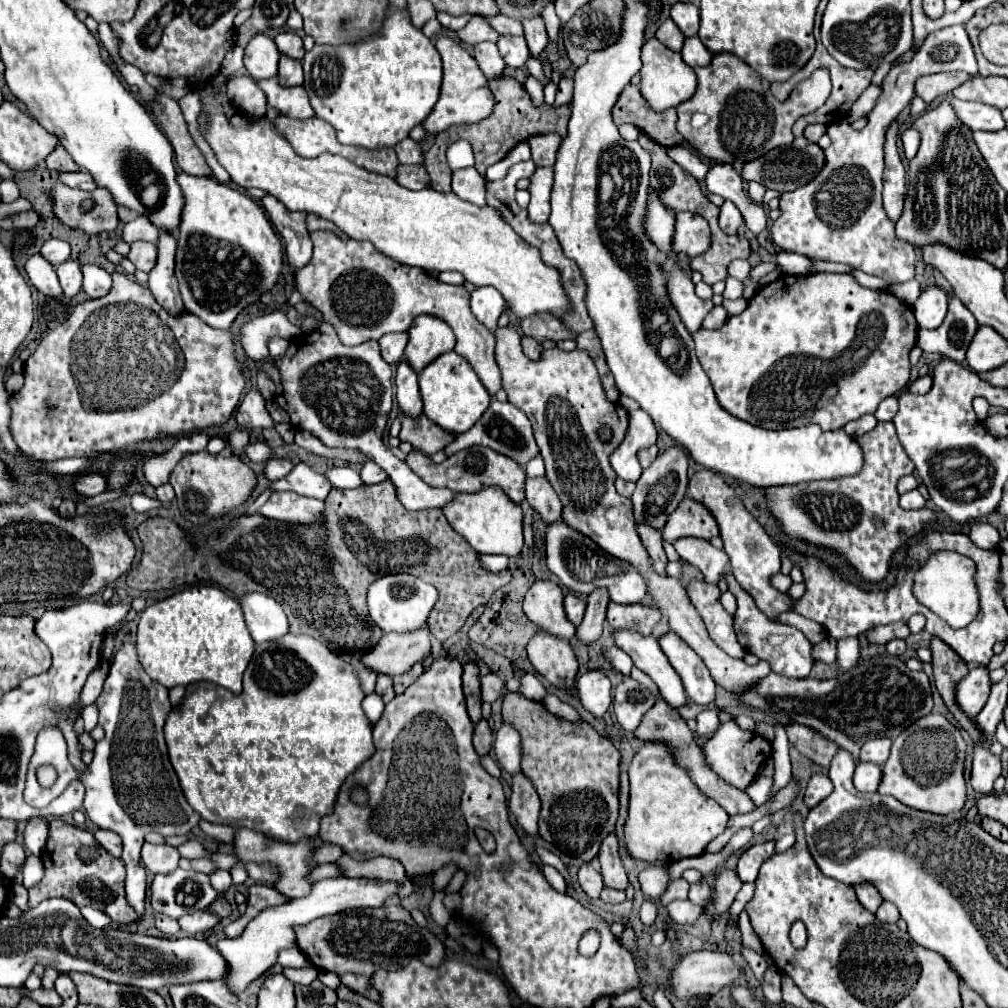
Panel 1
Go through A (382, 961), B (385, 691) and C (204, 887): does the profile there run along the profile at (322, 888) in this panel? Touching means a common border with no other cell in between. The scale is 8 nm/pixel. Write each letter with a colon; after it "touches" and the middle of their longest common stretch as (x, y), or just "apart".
A: touches (331, 914)
B: apart
C: apart

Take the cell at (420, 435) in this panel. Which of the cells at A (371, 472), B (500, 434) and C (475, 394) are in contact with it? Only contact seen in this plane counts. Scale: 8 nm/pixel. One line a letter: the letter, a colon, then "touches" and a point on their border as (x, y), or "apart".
A: apart
B: touches (449, 443)
C: touches (437, 424)

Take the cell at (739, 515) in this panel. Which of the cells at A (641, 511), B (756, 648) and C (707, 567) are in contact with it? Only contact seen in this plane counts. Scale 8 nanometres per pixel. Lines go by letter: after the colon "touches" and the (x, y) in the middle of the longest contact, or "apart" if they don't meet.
A: touches (687, 485)
B: touches (751, 597)
C: touches (727, 557)

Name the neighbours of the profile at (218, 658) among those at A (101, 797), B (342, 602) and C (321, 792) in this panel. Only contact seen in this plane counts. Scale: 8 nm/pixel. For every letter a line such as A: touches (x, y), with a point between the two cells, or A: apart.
A: touches (145, 670)
B: touches (217, 585)
C: touches (224, 687)

